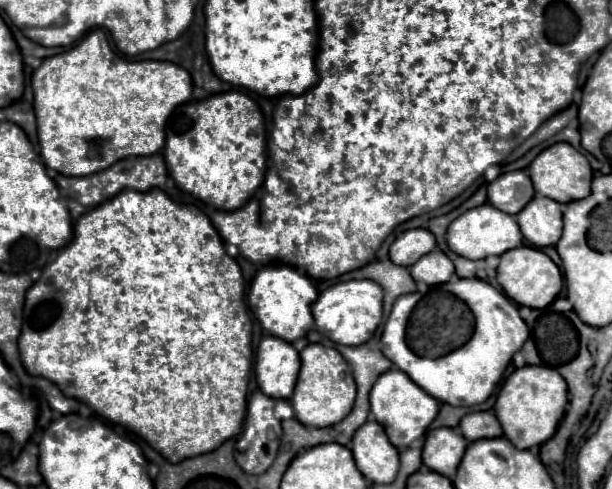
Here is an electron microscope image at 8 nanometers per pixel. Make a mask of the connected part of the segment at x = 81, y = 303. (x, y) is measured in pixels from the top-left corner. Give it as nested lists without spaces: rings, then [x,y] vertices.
[[[155,188],[151,192],[123,190],[117,196],[105,200],[103,204],[87,210],[73,228],[73,240],[59,252],[55,262],[45,268],[45,274],[27,290],[23,308],[23,330],[19,336],[19,352],[23,366],[29,374],[43,376],[55,382],[65,396],[77,398],[99,410],[103,418],[121,424],[137,432],[147,440],[161,456],[177,464],[185,458],[193,458],[205,452],[217,450],[223,442],[237,436],[245,418],[247,404],[249,370],[251,370],[251,318],[245,306],[243,276],[237,262],[225,252],[221,236],[213,228],[211,220],[193,204],[177,204],[163,190]]]

